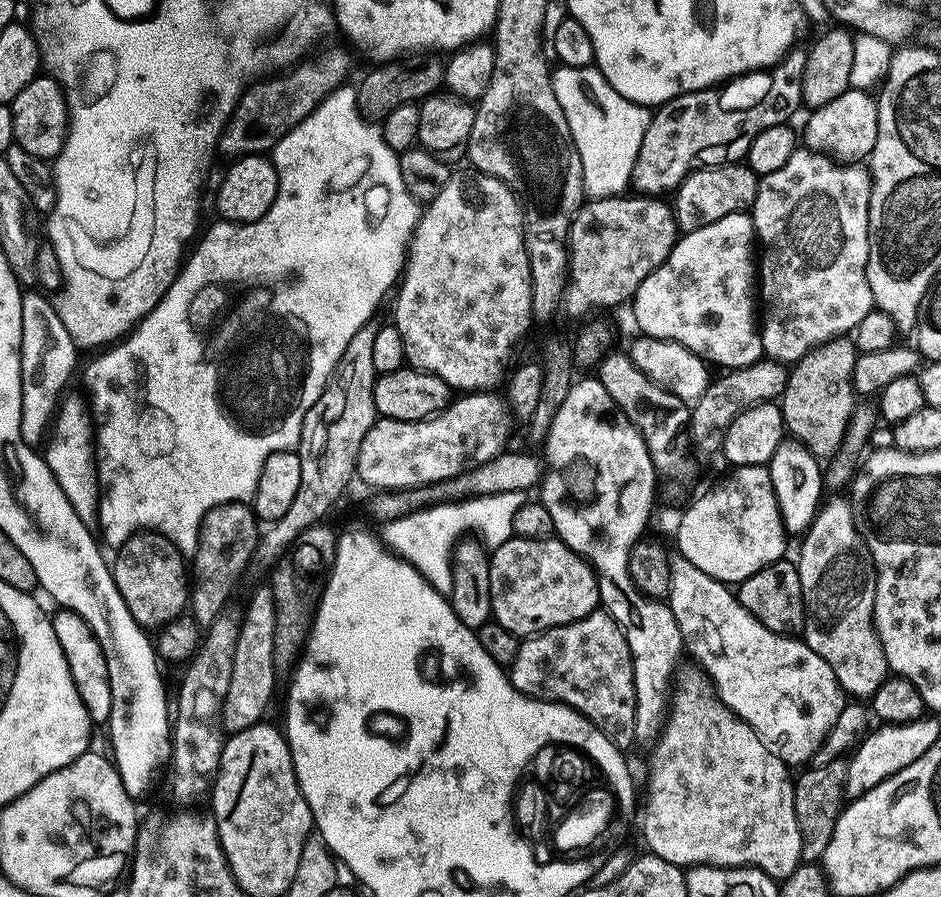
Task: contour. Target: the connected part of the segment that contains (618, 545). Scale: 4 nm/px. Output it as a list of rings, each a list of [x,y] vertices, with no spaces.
[[[592,378],[592,380],[577,379],[573,383],[570,394],[566,394],[566,398],[562,401],[562,406],[558,406],[558,414],[554,414],[554,422],[550,422],[550,430],[544,438],[542,445],[543,463],[546,465],[546,471],[543,473],[542,479],[538,485],[539,503],[546,506],[546,510],[550,510],[550,522],[552,523],[552,531],[565,544],[570,546],[570,550],[574,550],[580,555],[583,560],[591,564],[592,569],[596,571],[596,581],[600,587],[600,604],[603,611],[608,612],[613,618],[614,622],[620,624],[620,628],[626,634],[626,642],[630,646],[630,654],[632,655],[632,665],[634,666],[634,694],[636,695],[636,735],[644,738],[647,732],[651,734],[657,733],[662,726],[662,719],[666,714],[666,707],[670,702],[669,690],[671,679],[674,675],[681,654],[685,651],[684,639],[680,633],[678,622],[674,622],[674,614],[668,608],[667,603],[663,599],[646,596],[639,592],[636,588],[636,583],[630,578],[630,550],[635,546],[636,541],[645,535],[644,527],[648,524],[648,519],[652,516],[652,503],[655,502],[656,496],[658,500],[658,488],[656,492],[656,472],[658,472],[658,465],[653,462],[652,455],[648,453],[646,442],[642,438],[642,434],[636,428],[633,428],[631,422],[626,418],[626,414],[620,411],[620,408],[614,402],[614,398],[610,398],[610,394],[606,394],[606,386],[602,386],[599,378]]]

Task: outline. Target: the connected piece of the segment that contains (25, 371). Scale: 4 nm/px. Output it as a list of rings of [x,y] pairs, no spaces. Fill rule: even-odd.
[[[25,291],[22,295],[22,346],[20,347],[20,373],[22,374],[22,438],[27,444],[39,445],[45,439],[54,413],[62,399],[64,387],[76,368],[78,349],[66,334],[62,318],[58,318],[56,305],[43,291]]]

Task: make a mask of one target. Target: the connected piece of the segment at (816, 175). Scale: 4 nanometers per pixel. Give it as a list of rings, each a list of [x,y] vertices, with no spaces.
[[[797,147],[794,154],[790,154],[786,166],[774,170],[774,174],[766,174],[759,177],[760,185],[756,191],[756,197],[750,209],[752,225],[756,227],[756,239],[759,247],[764,247],[764,253],[758,256],[758,300],[762,305],[762,323],[758,331],[762,338],[764,356],[772,360],[779,360],[785,366],[791,366],[801,360],[806,353],[835,336],[851,333],[874,310],[872,295],[870,294],[870,282],[866,278],[866,262],[870,254],[870,242],[868,241],[868,203],[870,202],[870,190],[872,178],[869,169],[857,166],[855,163],[837,162],[829,156],[823,156],[820,152],[814,152],[811,148]]]

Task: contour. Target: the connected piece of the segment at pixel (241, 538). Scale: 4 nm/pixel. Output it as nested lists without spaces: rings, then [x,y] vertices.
[[[244,502],[214,506],[204,515],[196,555],[190,564],[190,612],[197,624],[207,626],[225,611],[224,603],[231,598],[240,575],[249,571],[261,531],[255,511]]]

